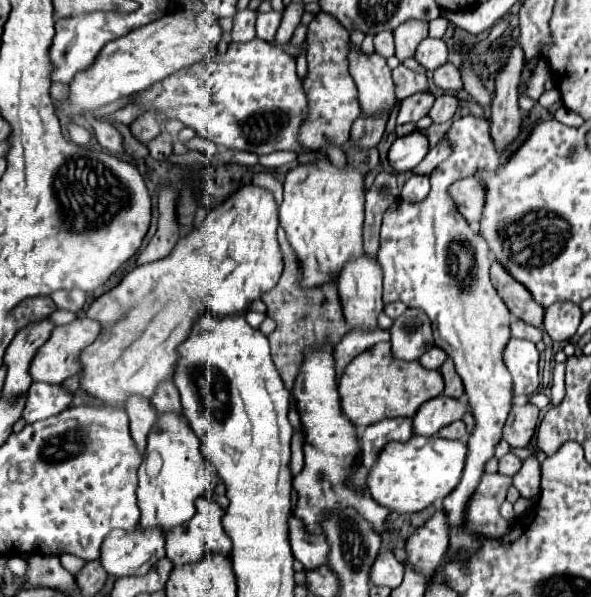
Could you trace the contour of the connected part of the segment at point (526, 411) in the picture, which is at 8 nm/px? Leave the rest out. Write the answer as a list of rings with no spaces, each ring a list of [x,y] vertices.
[[[532,404],[514,406],[510,410],[510,416],[508,416],[506,426],[504,426],[504,440],[512,448],[528,446],[534,432],[536,432],[538,416],[540,416],[540,410],[536,406],[532,406]]]

